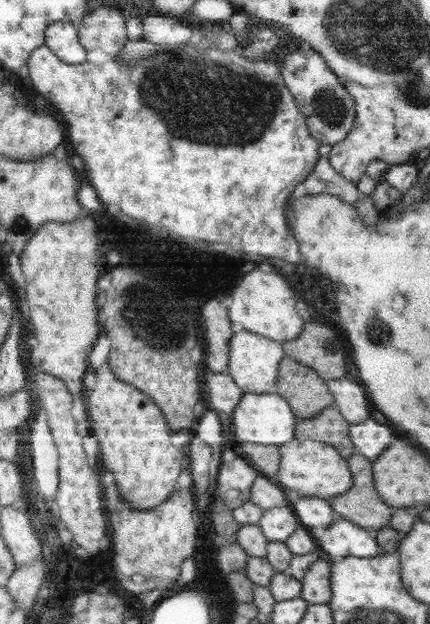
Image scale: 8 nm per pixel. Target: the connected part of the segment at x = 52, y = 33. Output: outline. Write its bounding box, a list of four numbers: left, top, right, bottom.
[44,20,86,64]

